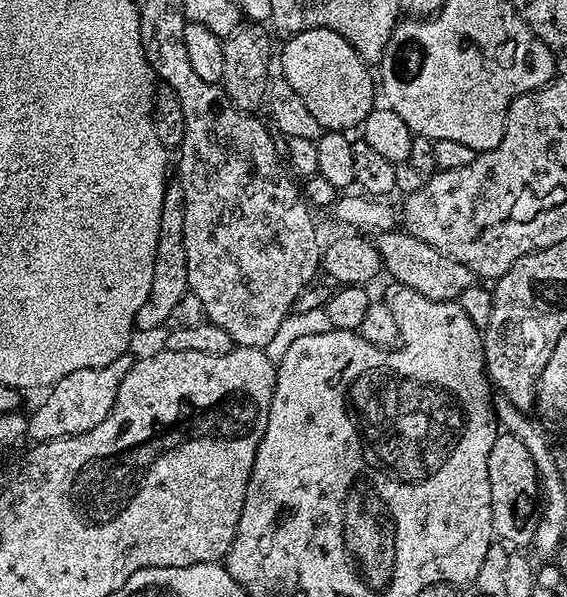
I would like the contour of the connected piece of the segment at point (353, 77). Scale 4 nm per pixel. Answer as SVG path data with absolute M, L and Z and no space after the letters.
M311 28L310 30L302 30L301 32L293 32L291 35L287 37L288 40L284 44L284 53L280 56L280 68L282 71L283 79L286 79L290 82L290 86L294 86L294 91L300 95L302 98L302 102L306 102L306 106L310 106L310 114L314 114L314 118L318 118L318 122L320 123L321 129L330 131L330 132L344 132L345 130L349 130L348 128L356 128L359 129L361 125L364 123L364 119L368 117L368 115L372 112L374 107L374 101L372 99L375 96L378 96L378 92L372 89L372 80L374 84L374 76L370 73L369 65L364 63L364 60L361 56L352 49L350 46L350 42L346 42L346 38L342 38L338 35L334 30L330 30L329 28Z

